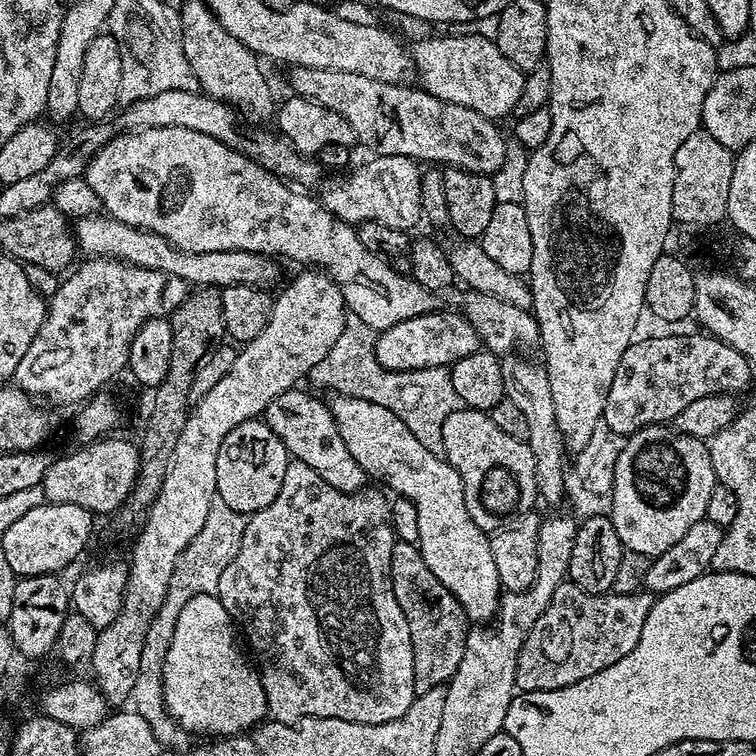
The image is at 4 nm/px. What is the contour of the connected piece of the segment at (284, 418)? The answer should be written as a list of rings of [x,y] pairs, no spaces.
[[[293,390],[274,398],[265,410],[262,420],[272,428],[274,434],[285,444],[289,457],[301,460],[322,482],[330,482],[334,490],[339,492],[359,492],[365,487],[366,477],[362,466],[354,462],[350,450],[346,450],[346,442],[342,442],[342,434],[338,434],[338,426],[332,417],[327,403],[308,392]]]

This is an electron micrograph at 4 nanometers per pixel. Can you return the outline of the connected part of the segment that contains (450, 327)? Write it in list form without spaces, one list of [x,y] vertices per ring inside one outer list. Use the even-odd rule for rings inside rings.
[[[459,311],[427,312],[406,318],[383,329],[376,338],[376,357],[381,366],[391,372],[409,372],[423,368],[448,368],[462,358],[481,351],[482,341],[471,322]]]

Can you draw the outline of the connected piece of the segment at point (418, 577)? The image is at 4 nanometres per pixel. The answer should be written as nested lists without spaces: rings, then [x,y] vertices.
[[[397,540],[394,550],[390,550],[390,566],[394,598],[398,598],[398,606],[402,606],[402,614],[406,614],[406,622],[410,626],[417,693],[447,685],[458,670],[458,662],[462,662],[470,631],[469,618],[458,598],[454,598],[438,578],[434,578],[417,545]]]

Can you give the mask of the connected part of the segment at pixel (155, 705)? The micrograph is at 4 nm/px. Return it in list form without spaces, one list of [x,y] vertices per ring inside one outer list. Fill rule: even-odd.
[[[220,496],[211,499],[209,513],[202,528],[195,535],[186,550],[178,558],[174,573],[170,578],[170,586],[167,587],[167,596],[163,605],[157,609],[152,617],[151,624],[147,628],[146,638],[143,639],[141,661],[138,668],[138,679],[131,690],[130,702],[133,709],[150,723],[154,736],[164,744],[171,746],[175,751],[189,751],[192,746],[191,733],[185,731],[175,719],[173,719],[165,704],[163,693],[163,669],[165,656],[173,642],[174,630],[177,628],[178,618],[181,617],[182,607],[190,598],[200,593],[215,595],[218,588],[218,578],[234,556],[241,548],[241,534],[245,532],[247,517],[226,505]]]

